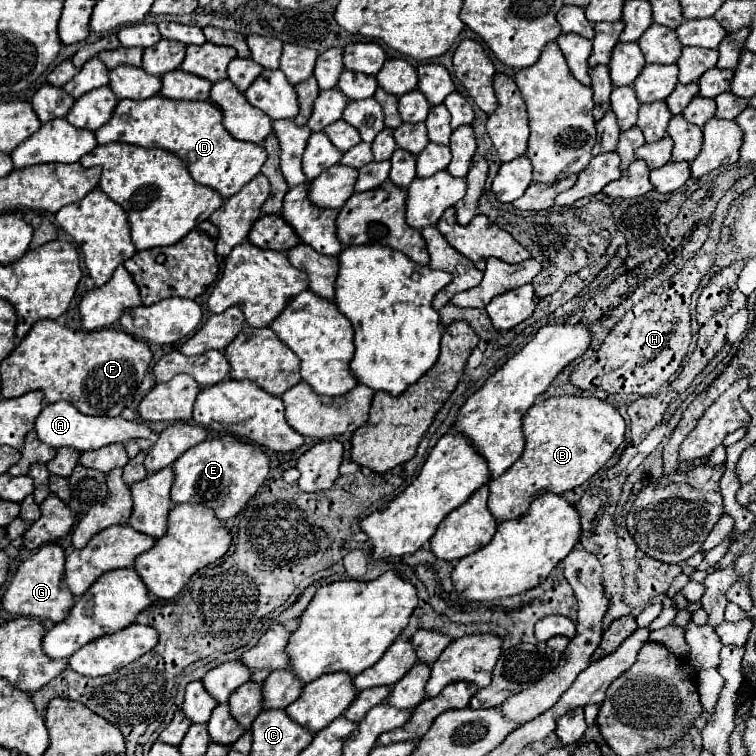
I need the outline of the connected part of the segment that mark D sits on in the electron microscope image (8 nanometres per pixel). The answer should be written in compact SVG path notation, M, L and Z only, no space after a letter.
M155 94L147 100L119 100L117 108L107 124L95 132L97 144L107 142L125 142L135 146L157 146L173 152L183 160L191 178L207 188L219 192L225 200L239 192L251 178L261 172L261 166L267 160L263 146L253 142L235 140L221 122L221 110L207 102L185 102L171 100L161 94Z

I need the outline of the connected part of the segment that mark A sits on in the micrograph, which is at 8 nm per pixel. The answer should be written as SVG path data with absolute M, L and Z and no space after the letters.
M67 402L47 404L41 410L41 414L37 416L37 420L35 420L35 432L37 432L39 440L49 444L51 448L69 446L69 448L77 448L79 452L97 450L97 448L103 448L103 446L113 444L113 442L125 444L131 438L149 438L151 436L151 430L149 430L147 424L129 422L129 420L123 420L121 416L117 416L117 418L111 418L111 416L87 416L87 414L77 412L77 408L73 408Z

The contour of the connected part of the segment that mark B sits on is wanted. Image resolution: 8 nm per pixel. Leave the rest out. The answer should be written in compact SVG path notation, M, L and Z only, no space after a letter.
M553 396L533 404L523 416L525 450L521 458L505 474L489 482L489 512L497 522L519 518L543 490L563 494L581 486L605 466L623 442L623 434L625 420L611 404L599 398Z

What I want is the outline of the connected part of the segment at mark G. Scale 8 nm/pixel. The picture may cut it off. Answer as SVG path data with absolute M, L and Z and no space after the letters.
M47 544L39 548L33 556L29 556L25 562L19 564L17 572L11 578L11 584L7 586L1 604L7 612L15 616L31 616L41 622L57 624L65 618L67 610L73 606L73 594L63 582L63 564L65 564L65 552L57 544Z

